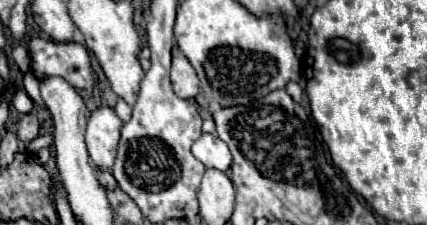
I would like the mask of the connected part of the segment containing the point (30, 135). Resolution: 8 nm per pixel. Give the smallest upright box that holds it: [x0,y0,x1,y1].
[16,114,40,144]

